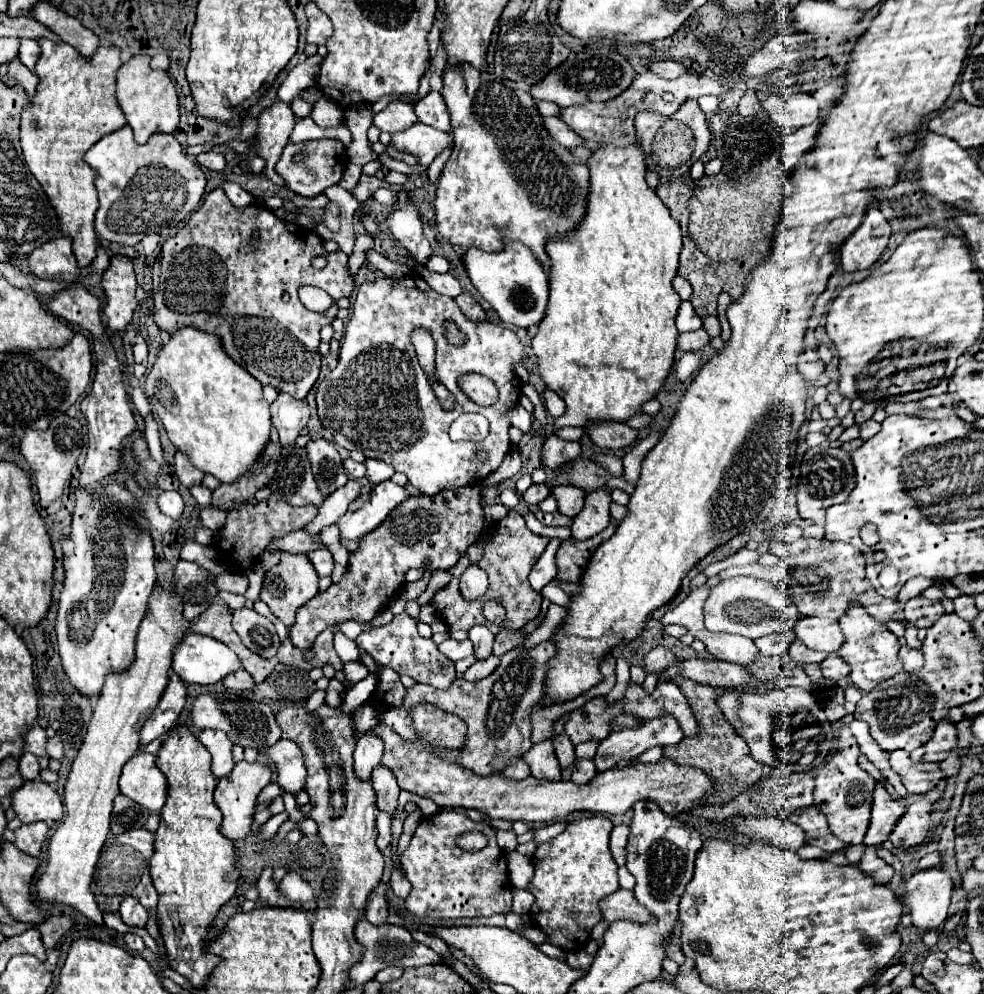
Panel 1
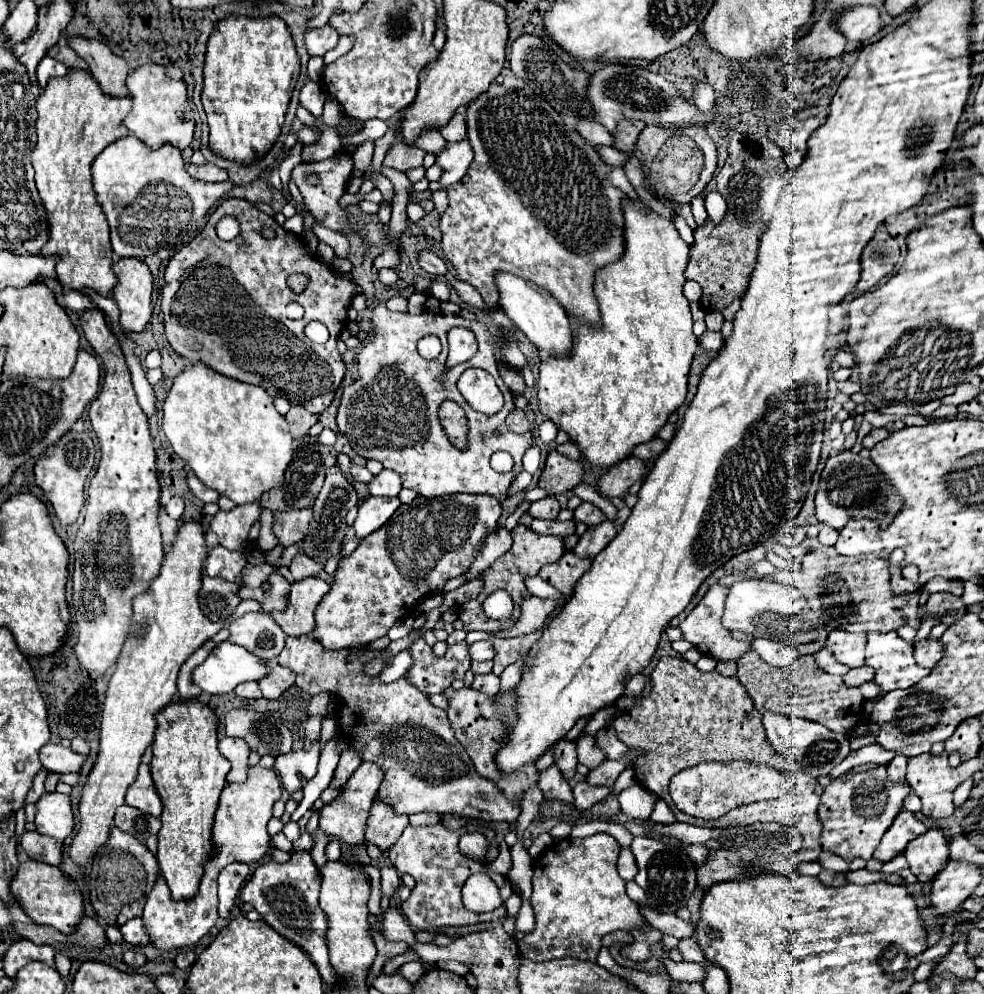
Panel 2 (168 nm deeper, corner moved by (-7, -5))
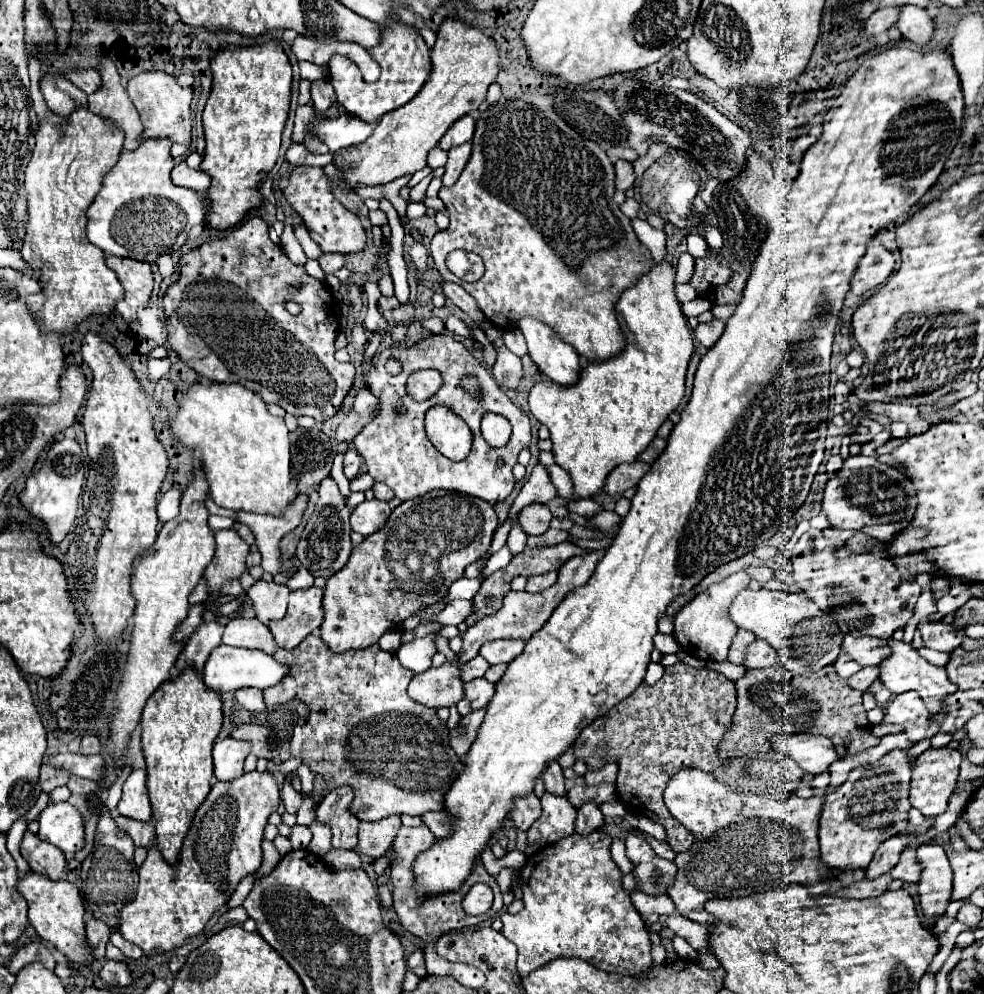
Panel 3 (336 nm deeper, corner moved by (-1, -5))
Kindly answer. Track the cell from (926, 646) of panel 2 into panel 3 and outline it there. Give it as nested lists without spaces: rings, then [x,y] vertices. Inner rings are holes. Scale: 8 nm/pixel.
[[[923,622],[923,624],[919,624],[919,628],[921,628],[923,644],[927,648],[939,650],[939,652],[951,652],[965,638],[965,634],[961,634],[961,626],[955,626],[955,624]]]

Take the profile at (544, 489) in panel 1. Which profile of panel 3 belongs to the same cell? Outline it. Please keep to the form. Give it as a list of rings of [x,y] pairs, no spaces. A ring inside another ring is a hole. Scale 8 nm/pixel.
[[[529,504],[519,512],[519,522],[527,534],[543,534],[549,528],[551,518],[547,504]]]

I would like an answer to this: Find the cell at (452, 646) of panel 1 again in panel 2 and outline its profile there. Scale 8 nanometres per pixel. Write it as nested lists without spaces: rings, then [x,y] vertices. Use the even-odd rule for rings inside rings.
[[[491,640],[471,644],[471,660],[493,660],[493,658],[495,658],[495,648]]]

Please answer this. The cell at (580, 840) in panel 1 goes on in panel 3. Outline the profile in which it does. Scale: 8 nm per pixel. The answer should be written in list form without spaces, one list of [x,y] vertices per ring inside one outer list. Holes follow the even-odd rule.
[[[593,832],[587,836],[571,834],[551,846],[533,852],[519,872],[519,884],[523,888],[523,910],[517,914],[501,914],[503,934],[517,950],[517,972],[527,976],[531,970],[555,960],[555,958],[581,958],[599,970],[631,974],[651,966],[651,940],[641,914],[631,904],[629,892],[621,886],[621,870],[609,852],[611,836],[605,832]]]

